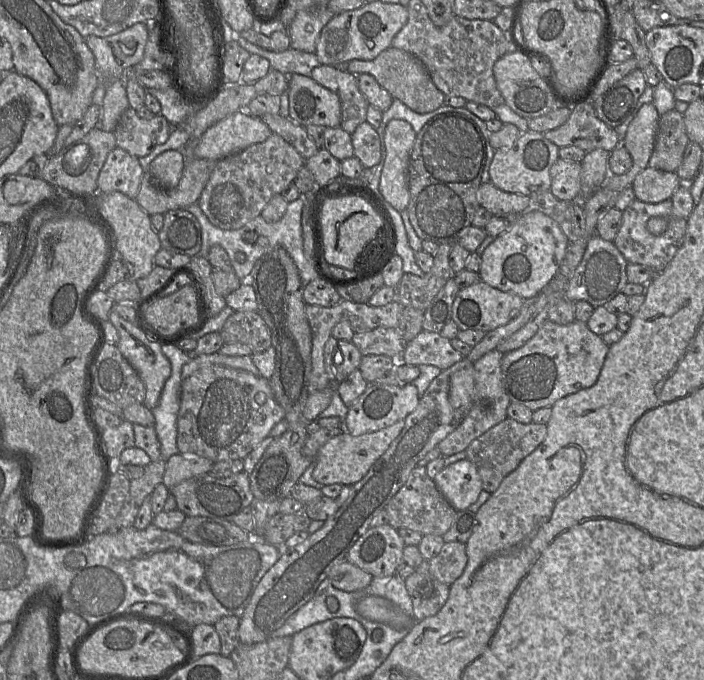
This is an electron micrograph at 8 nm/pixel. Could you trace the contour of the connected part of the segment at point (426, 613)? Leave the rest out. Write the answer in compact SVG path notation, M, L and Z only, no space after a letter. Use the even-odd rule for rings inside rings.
M427 561L405 579L412 600L413 619L420 621L437 614L446 603L450 586L435 579L428 572Z

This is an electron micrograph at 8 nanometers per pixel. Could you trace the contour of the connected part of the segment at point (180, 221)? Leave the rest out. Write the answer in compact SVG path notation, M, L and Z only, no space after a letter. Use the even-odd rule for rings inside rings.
M186 209L170 210L163 216L163 226L158 231L161 247L190 257L198 255L202 233L195 216Z

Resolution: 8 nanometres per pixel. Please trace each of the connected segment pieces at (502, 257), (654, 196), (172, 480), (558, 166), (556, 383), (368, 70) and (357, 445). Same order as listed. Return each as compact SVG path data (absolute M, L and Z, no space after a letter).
M531 208L500 235L487 236L475 251L481 256L478 274L481 280L522 299L536 296L556 275L570 241L560 226L546 213Z
M645 168L635 177L632 188L636 199L646 203L658 203L671 199L682 184L676 172Z
M178 453L166 460L162 483L167 488L173 488L190 478L210 473L214 462L195 454Z
M559 158L550 169L550 192L560 201L577 201L581 191L581 164Z
M545 321L537 333L522 347L503 354L501 360L502 385L511 403L526 406L531 411L552 405L562 397L592 387L598 380L609 346L602 337L592 332L586 323L574 321L557 324Z
M389 47L373 60L350 60L347 62L346 71L355 75L371 75L393 99L401 101L417 113L429 113L445 104L447 96L436 87L421 61L406 51Z
M400 420L382 430L359 436L352 436L343 431L338 436L328 440L320 448L314 459L313 478L322 485L355 484L365 476L373 463L384 454L392 441L400 434L403 426L404 420Z

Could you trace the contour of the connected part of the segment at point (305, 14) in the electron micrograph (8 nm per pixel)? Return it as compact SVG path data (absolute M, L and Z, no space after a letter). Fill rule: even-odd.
M307 8L296 13L286 32L290 48L314 53L322 28L334 16L327 8Z

